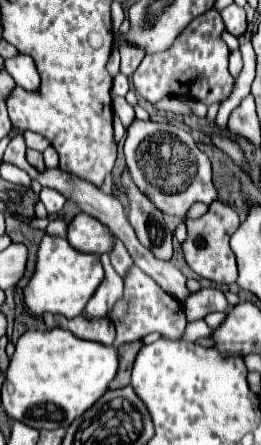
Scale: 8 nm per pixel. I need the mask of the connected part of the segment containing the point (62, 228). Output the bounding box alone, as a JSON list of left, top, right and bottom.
[46,218,68,238]

